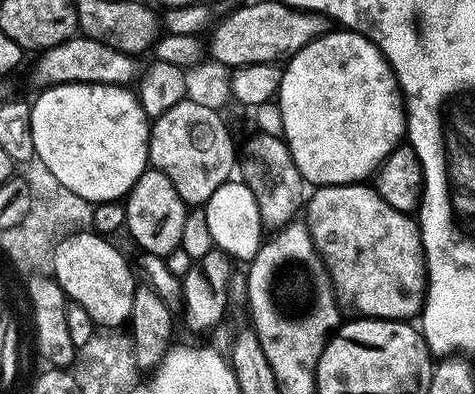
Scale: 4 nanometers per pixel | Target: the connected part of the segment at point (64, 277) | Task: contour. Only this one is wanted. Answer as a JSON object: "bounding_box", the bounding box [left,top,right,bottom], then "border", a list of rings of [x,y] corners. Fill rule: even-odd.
{"bounding_box":[51,230,139,329],"border":[[[82,230],[59,241],[51,260],[52,278],[65,290],[69,303],[78,303],[101,329],[117,329],[128,324],[131,301],[139,286],[135,271],[129,268],[125,255],[106,236]]]}

